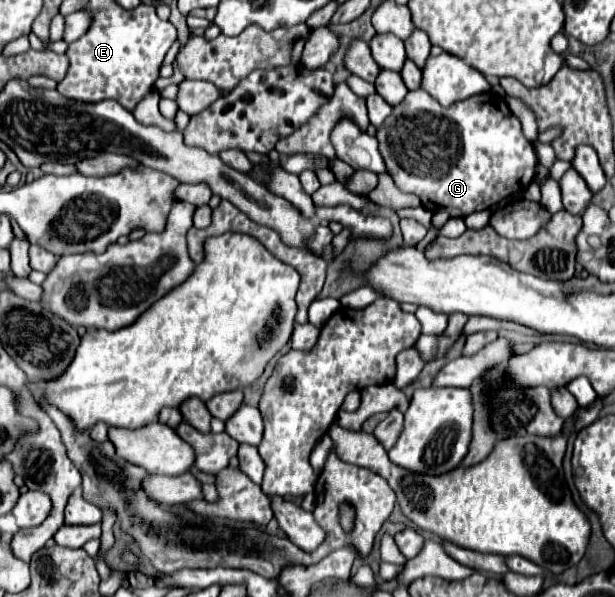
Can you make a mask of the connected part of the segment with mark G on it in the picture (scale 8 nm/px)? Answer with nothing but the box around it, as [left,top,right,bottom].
[377,89,537,217]

